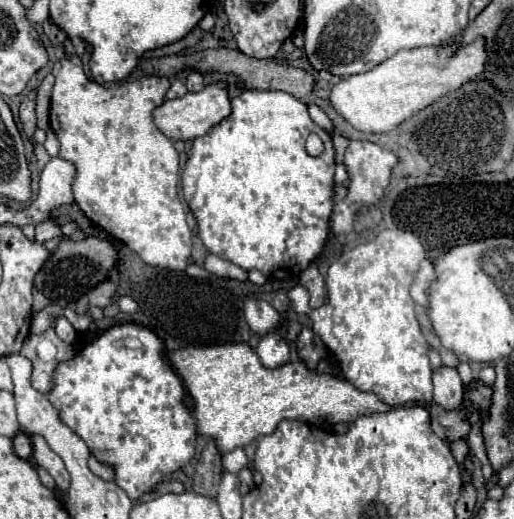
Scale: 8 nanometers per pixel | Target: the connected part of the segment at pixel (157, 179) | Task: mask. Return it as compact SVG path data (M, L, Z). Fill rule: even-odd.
M68 39L64 49L66 57L60 59L52 69L56 83L52 89L50 125L62 143L60 157L70 159L78 167L78 179L74 181L74 199L78 207L92 223L126 243L130 251L138 253L144 263L162 269L184 271L190 263L192 233L186 223L184 207L178 199L178 153L174 143L166 139L152 121L152 111L164 101L170 81L166 77L152 75L109 87L98 85L86 77L82 61L78 55L74 55L74 47L70 47Z

